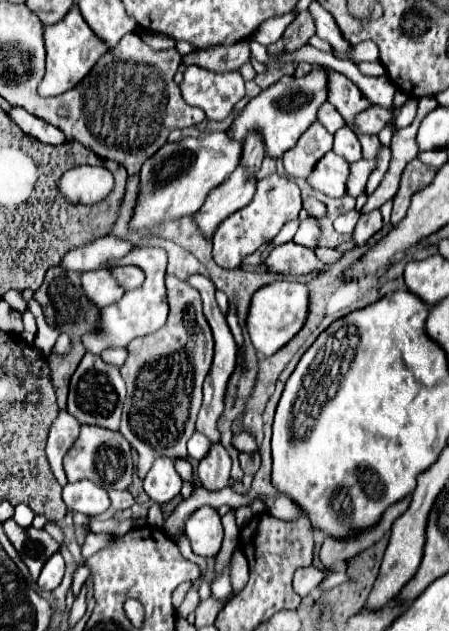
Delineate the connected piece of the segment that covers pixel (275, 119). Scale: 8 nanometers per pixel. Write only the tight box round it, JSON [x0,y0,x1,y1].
[231,67,327,157]

